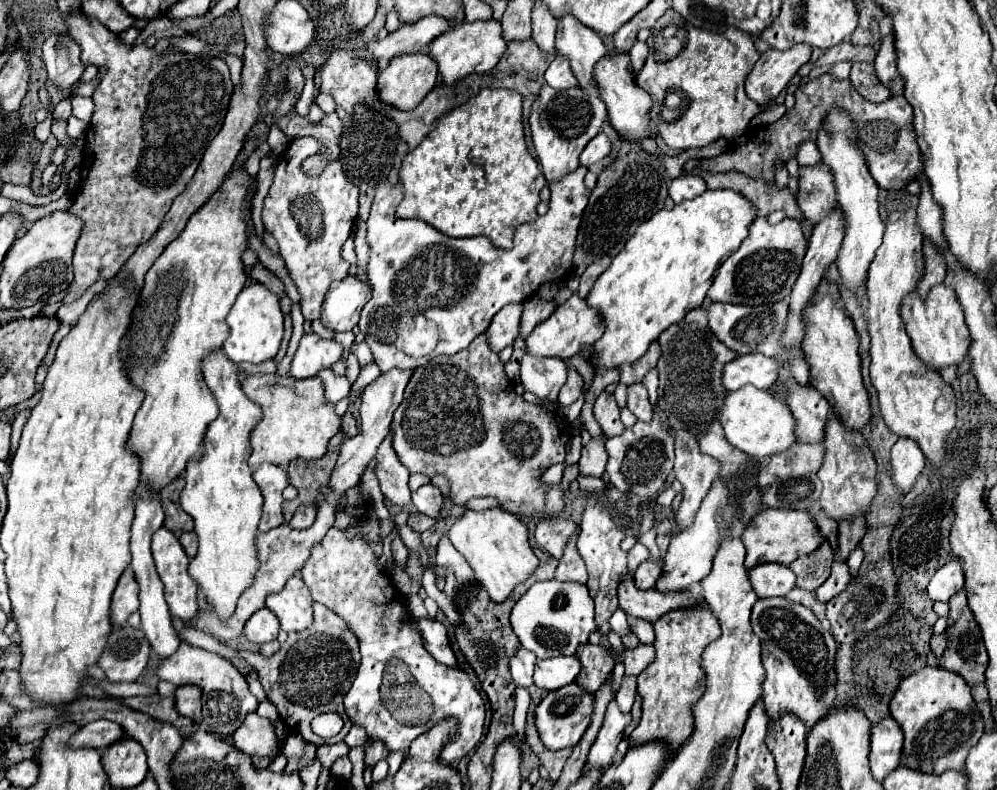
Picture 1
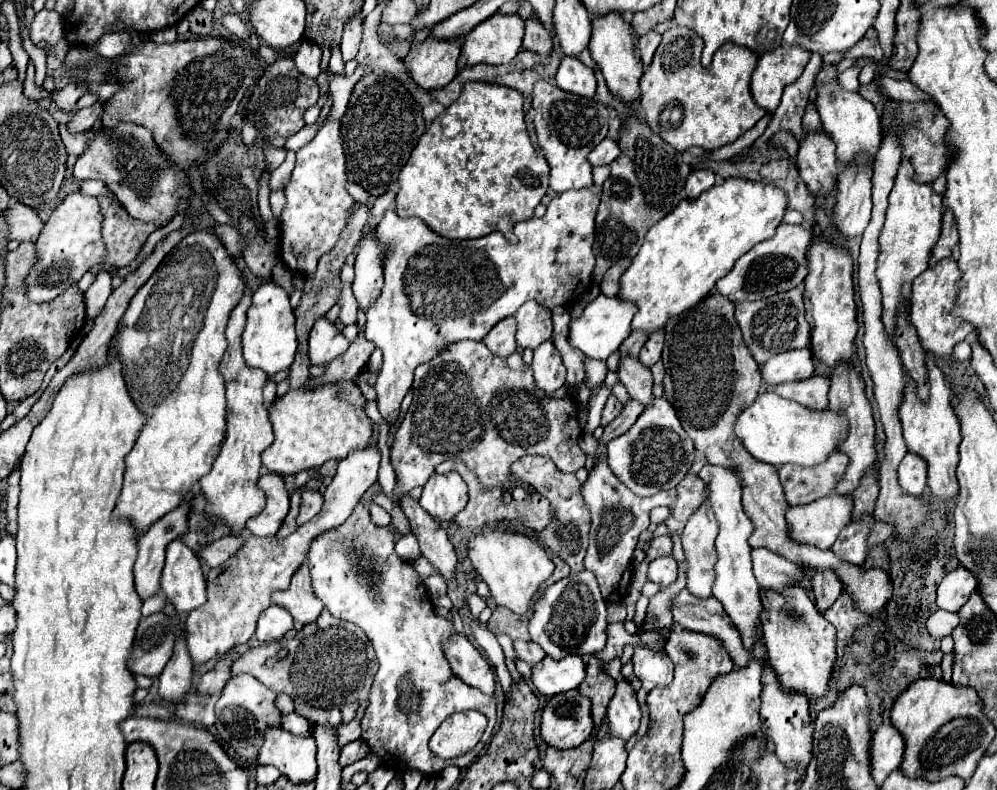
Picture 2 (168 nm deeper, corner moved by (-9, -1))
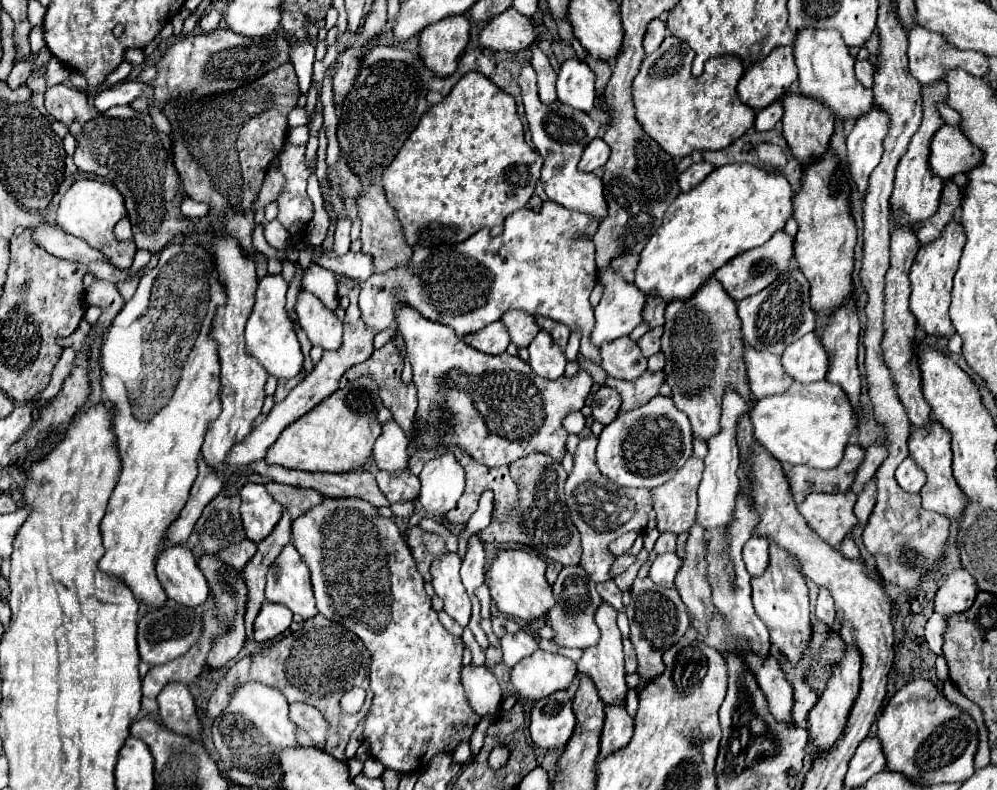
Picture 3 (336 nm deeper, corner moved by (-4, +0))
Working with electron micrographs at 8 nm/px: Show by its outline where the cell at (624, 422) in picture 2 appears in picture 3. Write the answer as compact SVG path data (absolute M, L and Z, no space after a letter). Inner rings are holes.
M645 370L639 378L635 378L635 382L611 378L611 376L607 376L605 380L605 386L613 386L621 394L623 400L621 410L633 410L647 404L651 398L659 394L661 384L663 384L663 370L659 372Z

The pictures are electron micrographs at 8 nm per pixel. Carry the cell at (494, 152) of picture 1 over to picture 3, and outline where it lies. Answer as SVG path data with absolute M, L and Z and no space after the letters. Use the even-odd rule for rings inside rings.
M469 72L439 104L433 104L427 114L423 114L419 126L383 170L381 184L395 208L395 216L403 226L403 236L409 246L459 244L481 228L489 228L493 236L501 234L503 220L527 206L533 196L541 166L543 158L539 152L523 140L523 124L517 116L515 100L483 74Z

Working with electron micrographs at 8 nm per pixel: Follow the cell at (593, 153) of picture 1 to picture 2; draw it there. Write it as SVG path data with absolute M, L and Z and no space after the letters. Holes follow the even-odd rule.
M606 137L596 149L592 149L592 153L588 155L588 161L590 161L590 165L610 165L616 157L620 155L620 147L618 147L618 143L614 141L614 139L610 139L610 137Z

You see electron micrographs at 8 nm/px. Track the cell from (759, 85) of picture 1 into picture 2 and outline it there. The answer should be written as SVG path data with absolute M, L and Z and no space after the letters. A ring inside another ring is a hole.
M778 47L776 51L768 51L758 59L758 67L752 75L752 97L754 101L766 109L776 111L782 97L782 87L790 85L800 77L806 63L810 61L810 51L800 47Z

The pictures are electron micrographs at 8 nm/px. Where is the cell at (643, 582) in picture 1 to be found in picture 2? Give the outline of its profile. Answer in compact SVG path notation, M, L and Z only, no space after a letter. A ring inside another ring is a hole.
M658 557L650 561L648 567L648 579L654 583L660 583L662 587L668 587L676 581L676 561L674 557Z

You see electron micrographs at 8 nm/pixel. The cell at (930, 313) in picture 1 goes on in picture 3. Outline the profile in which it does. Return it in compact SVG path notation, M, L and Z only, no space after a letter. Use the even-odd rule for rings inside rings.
M953 218L945 226L945 230L935 238L935 242L929 242L927 246L919 248L919 254L911 268L911 312L919 320L919 326L927 334L941 334L941 336L953 336L955 328L949 320L949 304L951 304L951 288L953 288L953 276L959 266L961 250L965 246L965 232L961 226L961 220Z

